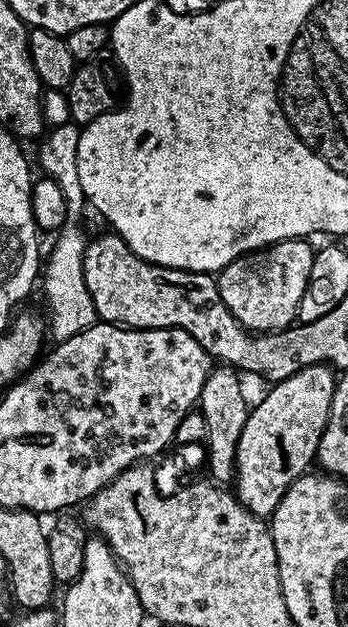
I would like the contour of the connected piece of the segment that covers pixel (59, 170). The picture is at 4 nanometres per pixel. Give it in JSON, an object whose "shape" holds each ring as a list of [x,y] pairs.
{"shape":[[[69,122],[64,125],[53,127],[40,141],[39,141],[39,148],[38,148],[38,162],[43,169],[42,172],[47,176],[53,179],[58,186],[60,186],[63,196],[65,198],[65,222],[61,224],[60,228],[58,229],[58,233],[55,235],[56,242],[53,241],[51,243],[51,250],[46,257],[46,261],[43,263],[42,266],[42,286],[44,282],[44,298],[46,301],[48,301],[48,318],[46,314],[46,322],[47,325],[50,327],[50,334],[53,339],[55,339],[56,342],[65,342],[66,340],[70,340],[70,336],[74,336],[78,332],[82,332],[86,328],[90,328],[93,326],[95,322],[97,322],[96,317],[96,309],[94,308],[94,300],[90,300],[90,288],[86,288],[86,276],[84,275],[84,247],[86,245],[86,237],[84,238],[84,234],[86,235],[85,227],[82,225],[82,218],[80,222],[80,213],[83,212],[83,210],[86,210],[86,199],[84,197],[84,193],[82,192],[82,184],[79,179],[78,175],[78,162],[77,162],[77,152],[78,152],[78,140],[80,139],[80,131],[81,127],[77,123]]]}

